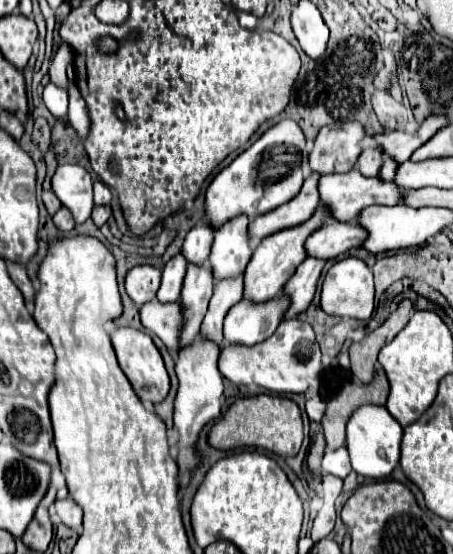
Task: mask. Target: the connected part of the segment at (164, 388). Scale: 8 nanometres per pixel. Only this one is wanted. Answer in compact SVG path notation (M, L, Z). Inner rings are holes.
M117 328L111 334L111 342L119 360L119 366L123 370L123 374L129 378L133 390L137 392L137 396L141 400L151 400L153 404L165 400L167 392L169 392L169 376L163 364L163 358L157 350L157 346L153 344L151 336L141 332L141 330L133 330L133 328Z

